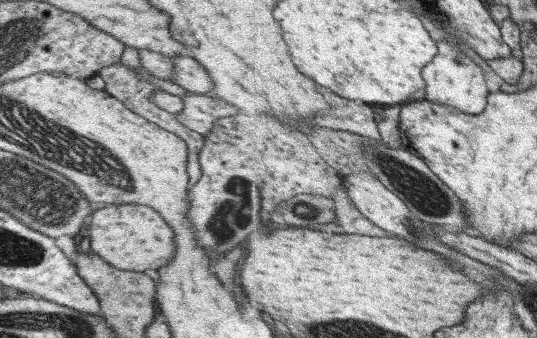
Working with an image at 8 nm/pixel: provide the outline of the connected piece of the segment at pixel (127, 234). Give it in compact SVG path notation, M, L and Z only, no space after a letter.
M118 204L118 206L106 206L100 210L94 210L88 216L86 224L90 250L98 254L102 260L106 260L110 266L118 270L156 270L172 260L174 244L172 244L172 230L164 224L164 220L146 206L134 206L134 204Z

